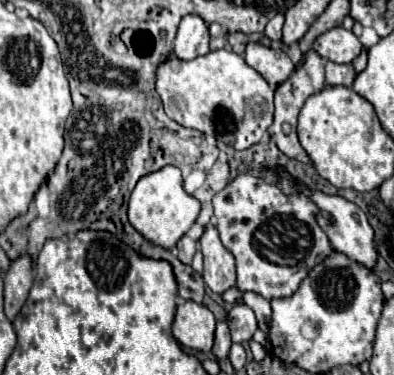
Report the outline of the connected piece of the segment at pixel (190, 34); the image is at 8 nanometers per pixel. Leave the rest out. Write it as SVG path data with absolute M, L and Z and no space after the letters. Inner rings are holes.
M186 16L180 22L172 54L180 60L194 60L210 52L208 26L200 16Z

